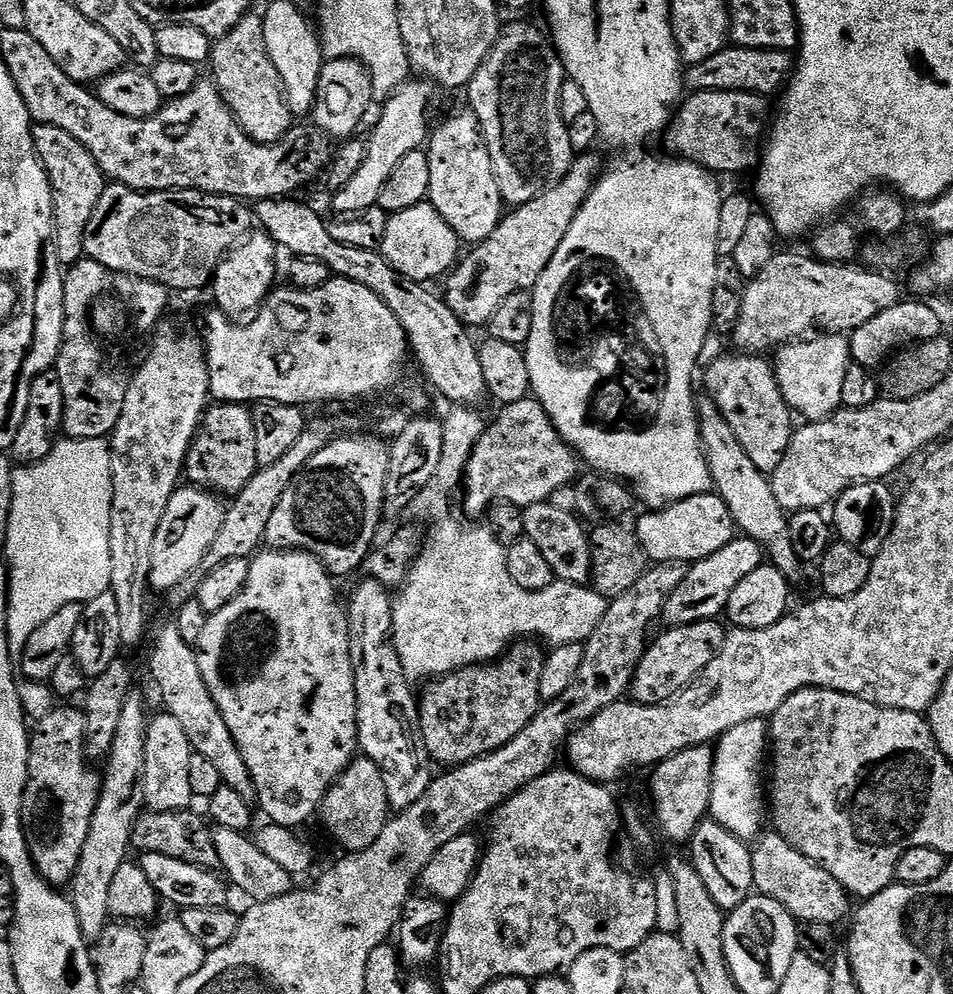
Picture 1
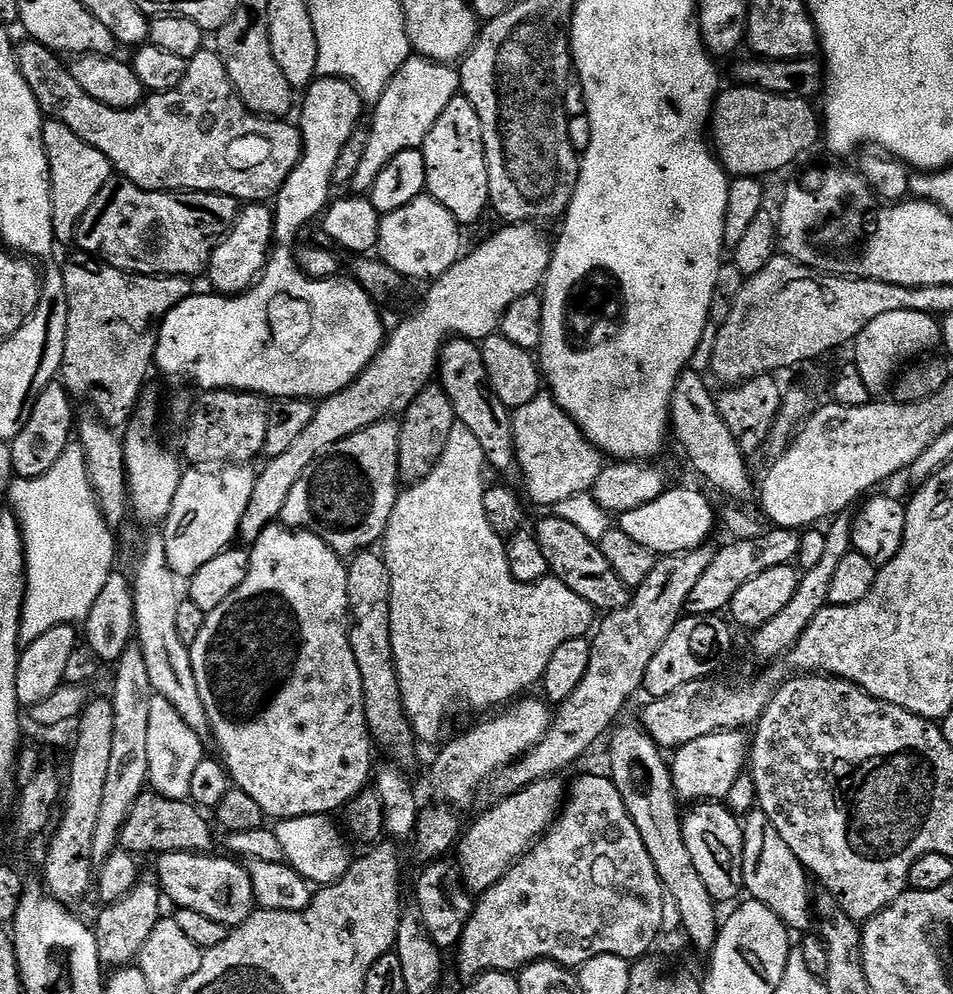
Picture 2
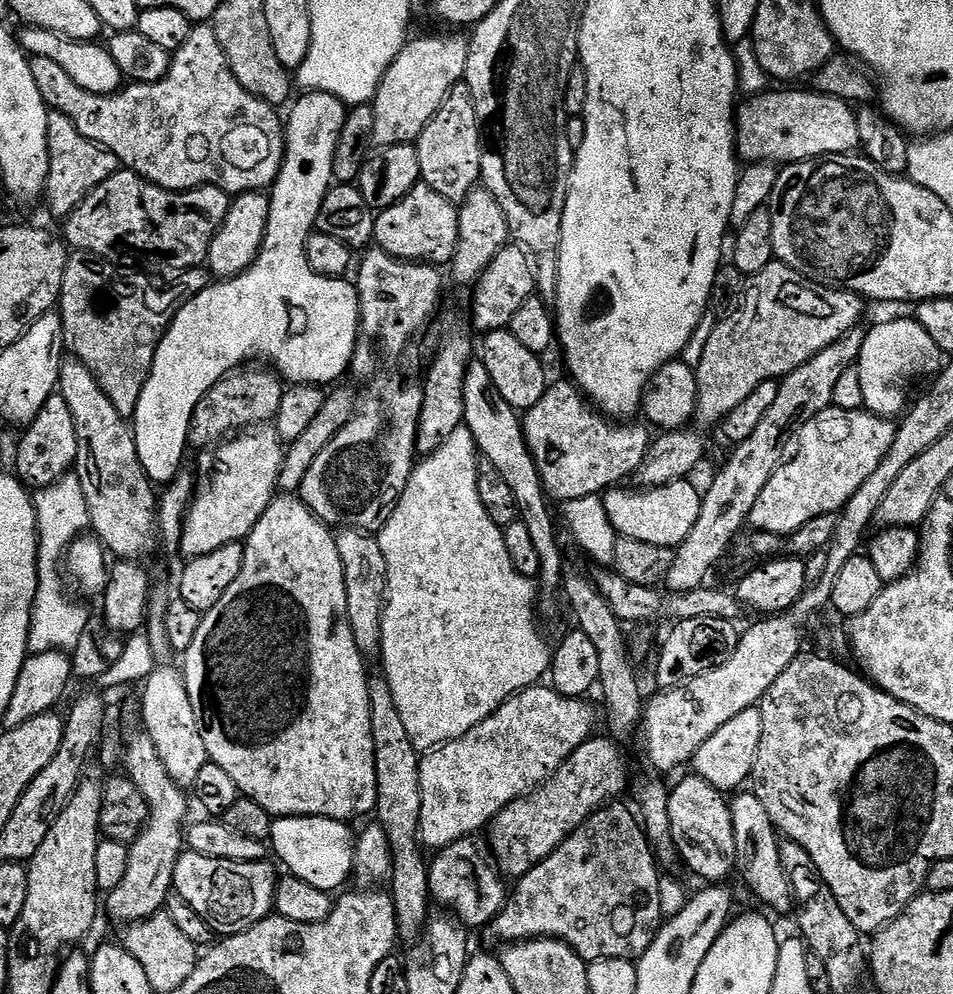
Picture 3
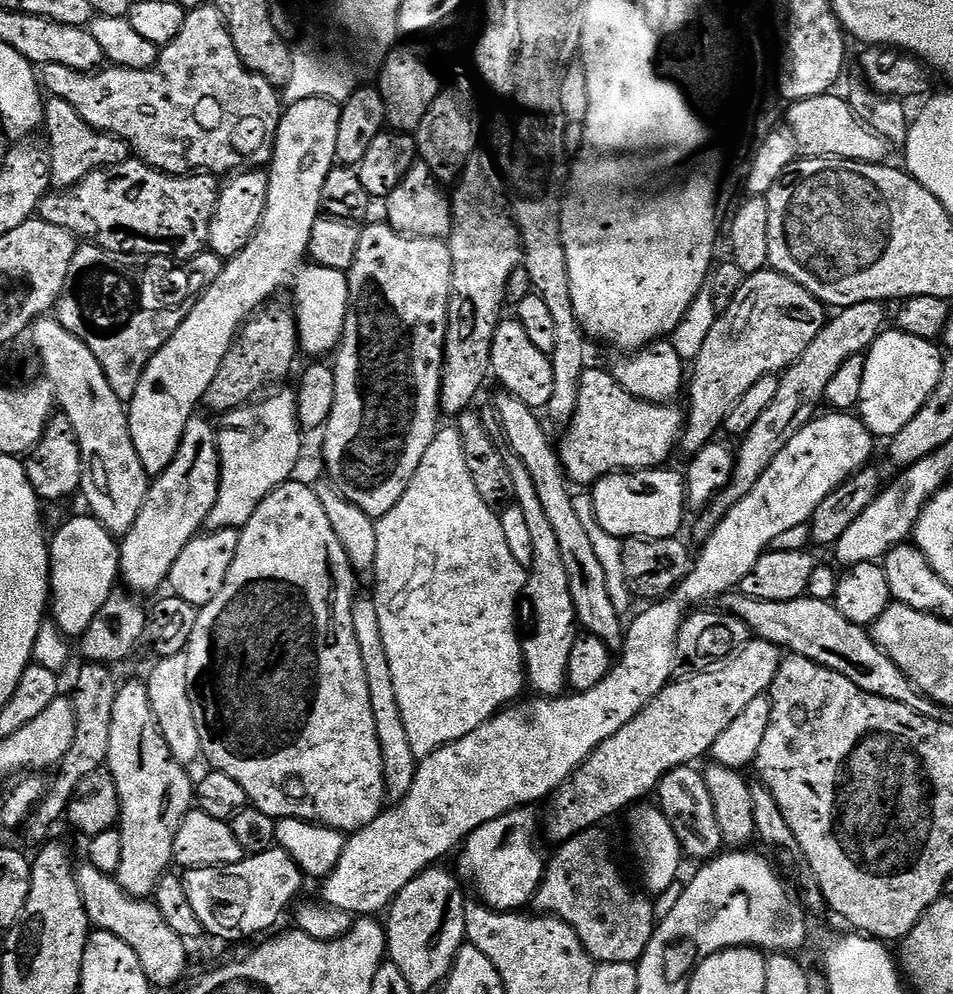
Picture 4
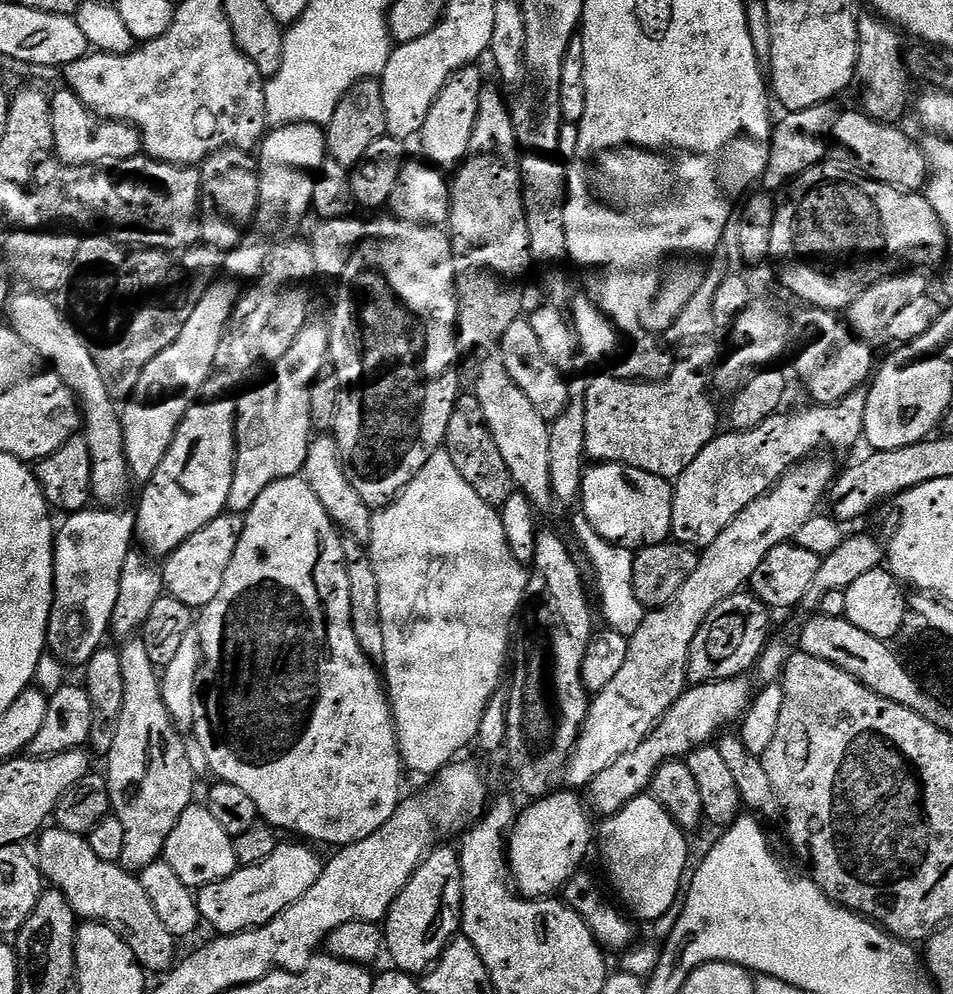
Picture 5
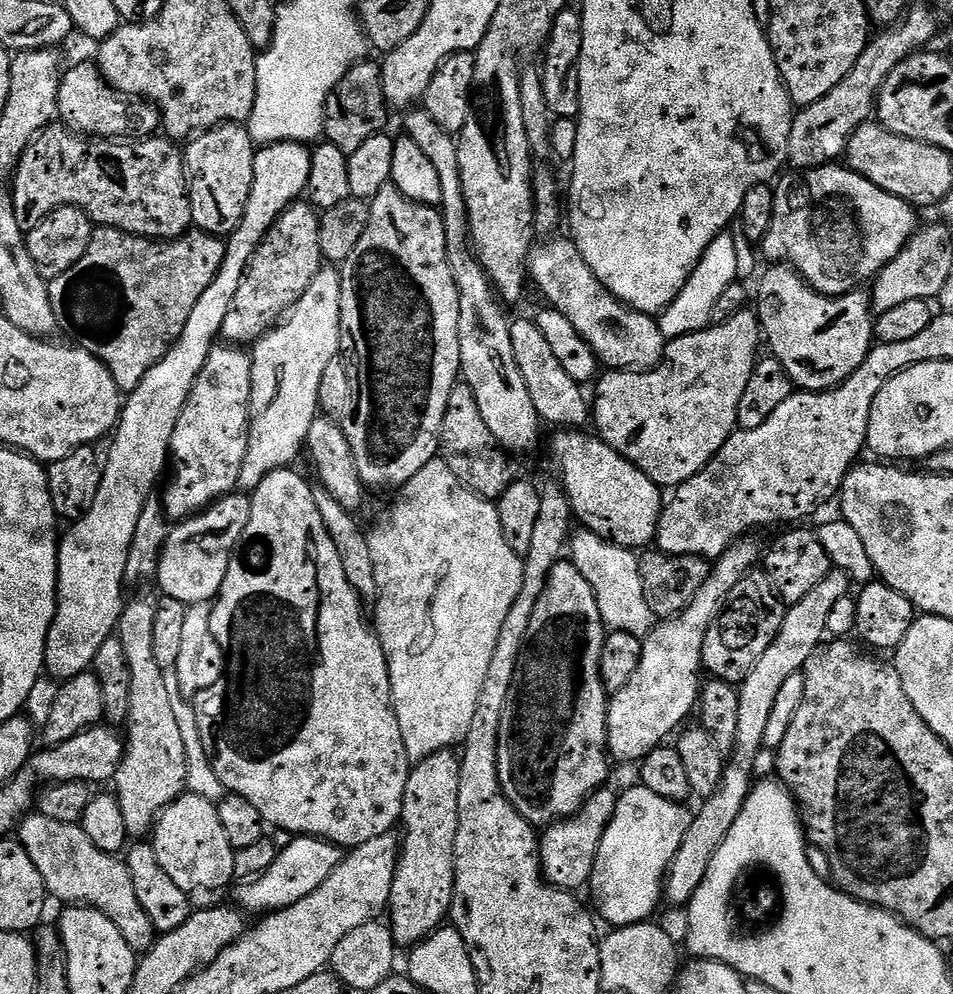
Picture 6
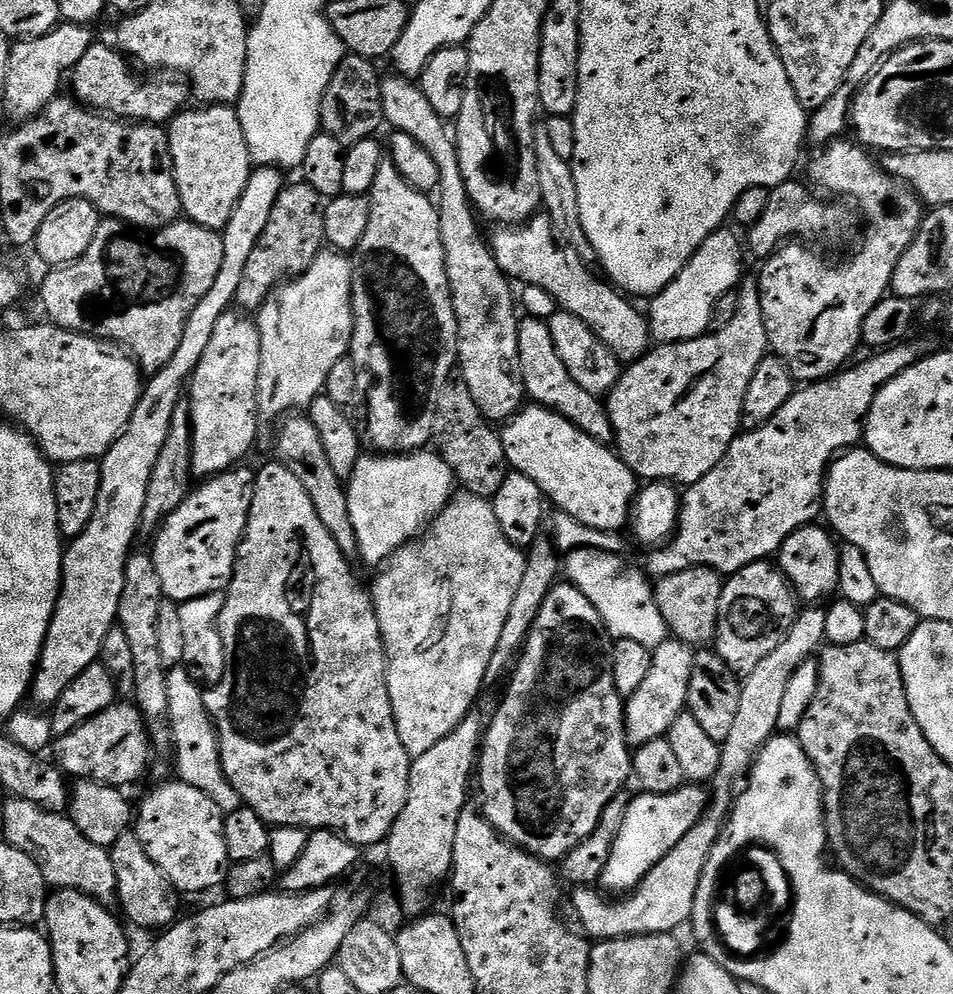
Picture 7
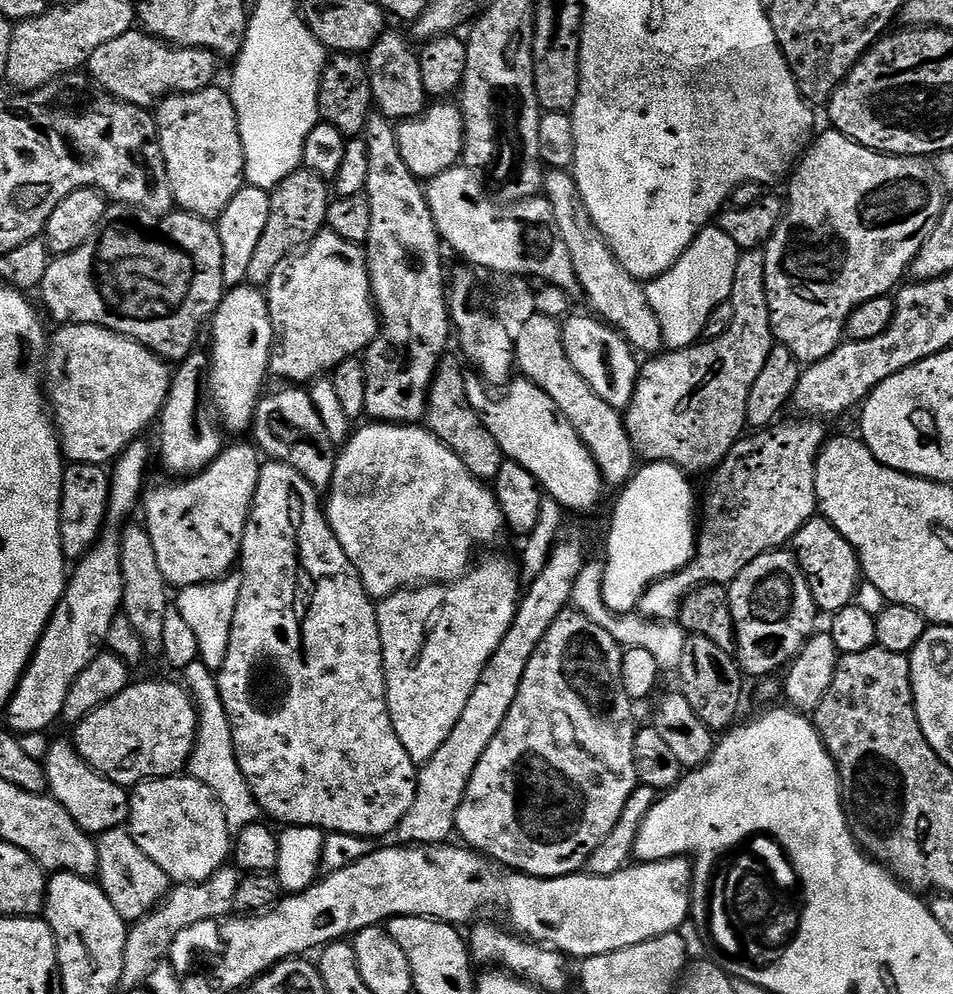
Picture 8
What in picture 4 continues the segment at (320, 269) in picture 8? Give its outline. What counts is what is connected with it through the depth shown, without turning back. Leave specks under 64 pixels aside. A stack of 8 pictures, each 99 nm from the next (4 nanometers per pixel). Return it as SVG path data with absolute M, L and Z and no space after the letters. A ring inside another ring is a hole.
M276 390L233 412L223 413L228 425L216 434L220 455L220 485L218 502L210 510L207 527L238 528L246 526L254 518L254 510L275 488L293 479L296 463L300 460L300 436L302 429L296 417L295 391ZM276 392L276 393L275 393ZM268 396L268 397L267 397ZM265 399L265 400L264 400Z

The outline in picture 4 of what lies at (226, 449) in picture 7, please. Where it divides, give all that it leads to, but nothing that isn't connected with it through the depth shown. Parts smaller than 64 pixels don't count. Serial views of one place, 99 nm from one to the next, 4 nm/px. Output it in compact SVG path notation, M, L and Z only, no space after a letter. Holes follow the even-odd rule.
M197 414L188 421L174 462L151 481L146 502L142 502L134 526L119 541L120 580L123 587L133 593L156 592L165 587L174 562L178 562L178 554L186 550L193 538L201 535L210 510L214 510L214 502L218 502L220 455L216 445L217 429L202 416Z

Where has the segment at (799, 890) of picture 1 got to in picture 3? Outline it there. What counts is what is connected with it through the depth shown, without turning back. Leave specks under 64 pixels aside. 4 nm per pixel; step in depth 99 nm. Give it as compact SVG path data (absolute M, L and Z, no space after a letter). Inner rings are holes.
M740 790L731 797L734 842L736 843L735 871L744 875L744 884L765 904L776 912L791 913L794 908L792 888L788 884L788 873L778 858L778 836L772 827L766 806L750 790Z

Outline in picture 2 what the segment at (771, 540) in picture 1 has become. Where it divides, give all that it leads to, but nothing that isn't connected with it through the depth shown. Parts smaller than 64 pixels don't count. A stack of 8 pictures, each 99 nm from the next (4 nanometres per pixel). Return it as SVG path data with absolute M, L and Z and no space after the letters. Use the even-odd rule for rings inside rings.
M685 370L676 379L676 387L672 389L670 401L670 428L676 432L676 440L684 447L690 463L696 467L700 476L705 476L714 487L736 500L744 500L753 495L752 476L748 473L746 453L740 443L730 434L730 426L720 413L717 397L712 396L705 377L699 372Z

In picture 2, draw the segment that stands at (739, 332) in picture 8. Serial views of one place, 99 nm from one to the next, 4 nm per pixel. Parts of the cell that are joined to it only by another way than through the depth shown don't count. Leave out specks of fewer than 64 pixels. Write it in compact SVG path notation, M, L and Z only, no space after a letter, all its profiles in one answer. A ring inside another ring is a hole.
M541 394L534 397L530 403L512 412L512 429L514 430L514 446L516 447L516 462L518 472L524 475L523 491L528 491L527 499L533 500L536 504L541 504L544 510L551 509L553 505L574 497L583 492L591 493L594 482L602 474L606 467L606 457L600 449L595 448L586 439L584 432L558 406L558 402L550 394Z

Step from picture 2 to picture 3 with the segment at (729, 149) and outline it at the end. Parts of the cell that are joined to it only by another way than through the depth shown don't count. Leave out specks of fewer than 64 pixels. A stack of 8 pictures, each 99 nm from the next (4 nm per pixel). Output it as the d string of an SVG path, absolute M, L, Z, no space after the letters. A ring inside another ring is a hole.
M815 90L773 92L745 99L736 109L736 155L745 165L787 166L818 156L843 156L860 148L853 105Z

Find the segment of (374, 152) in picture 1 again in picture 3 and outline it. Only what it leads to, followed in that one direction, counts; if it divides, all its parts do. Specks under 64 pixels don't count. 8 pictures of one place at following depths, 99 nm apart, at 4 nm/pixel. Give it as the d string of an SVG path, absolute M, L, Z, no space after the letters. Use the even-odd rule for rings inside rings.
M428 36L425 40L409 39L404 48L394 58L386 70L376 98L371 105L374 110L373 145L389 148L392 144L410 144L417 140L422 130L434 118L434 114L444 105L445 98L455 84L464 80L464 71L468 65L468 40L460 36Z

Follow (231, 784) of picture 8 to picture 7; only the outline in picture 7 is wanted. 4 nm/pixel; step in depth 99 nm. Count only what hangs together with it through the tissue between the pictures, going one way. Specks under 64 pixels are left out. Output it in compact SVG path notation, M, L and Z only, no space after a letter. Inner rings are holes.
M169 667L166 678L166 695L170 697L167 721L171 743L176 743L176 772L180 775L177 777L179 783L194 786L194 790L202 790L206 798L213 800L227 814L242 807L242 801L238 790L230 786L222 770L220 739L216 733L214 717L209 701L206 696L204 700L204 692L199 686L197 677L187 667Z

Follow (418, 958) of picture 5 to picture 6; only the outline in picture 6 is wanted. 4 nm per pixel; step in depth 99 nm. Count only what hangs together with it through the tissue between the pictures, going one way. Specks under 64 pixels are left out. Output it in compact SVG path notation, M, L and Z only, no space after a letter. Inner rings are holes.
M452 750L432 754L409 771L402 817L404 836L402 832L400 859L388 899L392 936L401 949L411 949L434 934L452 911L459 785L460 756Z

